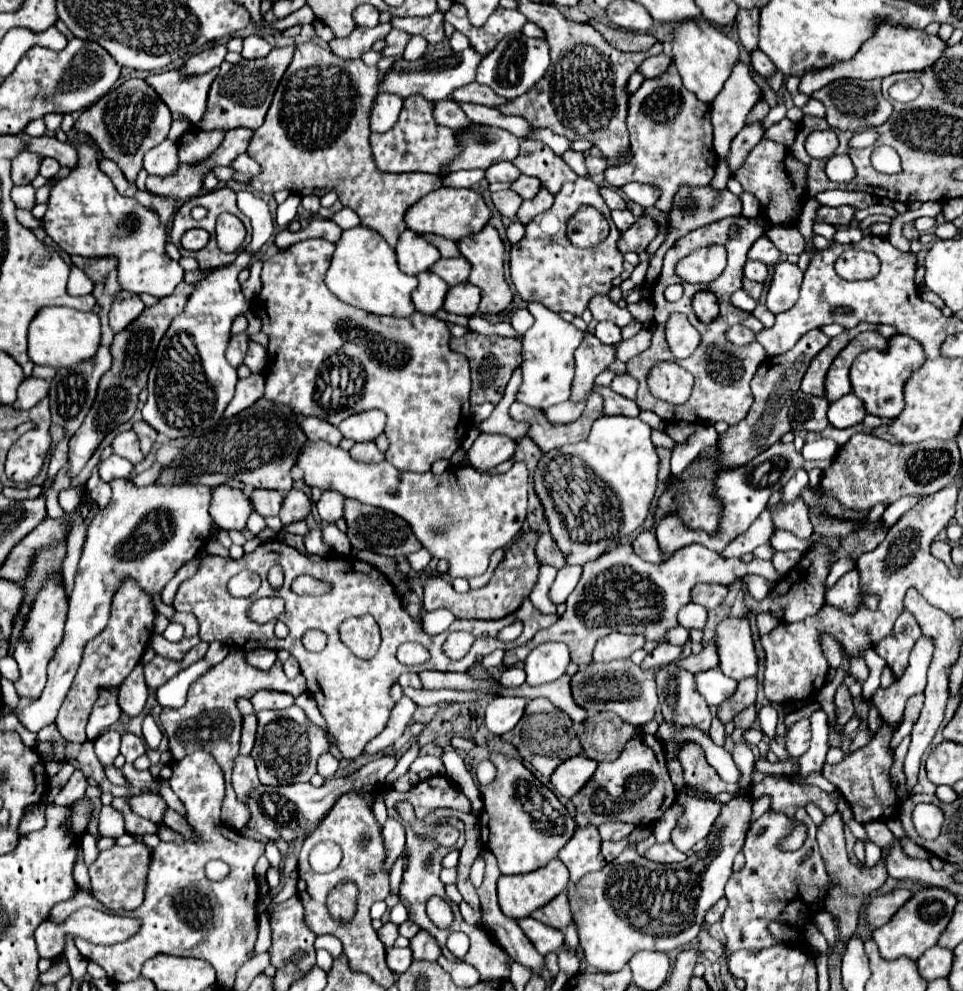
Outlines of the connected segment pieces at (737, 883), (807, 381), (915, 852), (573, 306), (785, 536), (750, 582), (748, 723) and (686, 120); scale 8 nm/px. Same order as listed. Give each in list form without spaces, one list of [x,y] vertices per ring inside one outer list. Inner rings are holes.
[[[769,808],[759,820],[751,824],[749,836],[743,846],[743,854],[747,858],[747,864],[741,872],[733,872],[729,876],[729,882],[725,886],[725,898],[729,900],[729,906],[723,914],[723,932],[727,936],[725,950],[737,952],[737,950],[751,950],[759,952],[773,944],[793,944],[799,948],[805,948],[809,956],[813,954],[807,940],[805,940],[805,924],[799,924],[801,920],[811,920],[817,912],[821,912],[825,906],[825,896],[829,896],[829,890],[833,888],[829,884],[829,872],[825,872],[825,860],[821,860],[821,852],[816,840],[816,825],[809,820],[809,814],[805,808],[797,808],[793,814],[795,822],[803,822],[809,828],[809,836],[801,850],[797,852],[779,852],[777,842],[787,836],[791,828],[791,818],[785,812],[773,812]],[[771,922],[781,922],[783,926],[791,930],[799,930],[799,942],[793,940],[779,940],[775,938],[767,926]]]
[[[859,322],[855,328],[841,332],[839,336],[831,338],[831,342],[827,344],[825,350],[821,350],[809,364],[805,376],[803,376],[803,392],[807,394],[815,394],[815,396],[823,396],[823,382],[825,382],[825,374],[831,366],[831,362],[835,360],[835,356],[859,334],[865,330],[877,330],[877,324],[869,324],[869,322]]]
[[[905,838],[905,840],[901,840],[901,848],[903,848],[903,852],[907,854],[907,856],[917,856],[917,858],[921,858],[921,860],[929,860],[929,852],[925,852],[923,848],[919,848],[913,840],[909,840],[909,838]]]
[[[581,176],[575,182],[563,184],[559,194],[555,196],[555,204],[547,212],[531,220],[525,226],[525,236],[511,246],[509,270],[515,292],[525,302],[537,300],[553,312],[571,312],[573,316],[581,316],[581,312],[587,308],[589,298],[595,294],[607,294],[611,290],[613,278],[617,278],[623,270],[623,256],[615,246],[617,238],[619,230],[615,228],[609,208],[599,194],[599,186],[593,184],[589,176]],[[581,204],[595,206],[603,216],[609,216],[611,224],[609,236],[589,248],[571,246],[565,234],[565,222]]]
[[[773,530],[769,544],[773,550],[799,550],[801,554],[805,554],[809,550],[811,540],[799,540],[795,538],[791,532],[785,530]]]
[[[745,576],[745,578],[741,578],[741,582],[747,584],[747,590],[749,590],[749,594],[753,594],[753,598],[763,598],[773,586],[773,582],[767,582],[761,576]]]
[[[749,706],[749,708],[745,708],[745,710],[741,710],[735,718],[733,718],[733,724],[737,726],[737,728],[743,728],[743,730],[747,730],[747,728],[751,728],[753,726],[753,720],[757,718],[757,712],[755,712],[755,706]]]
[[[673,64],[659,78],[645,80],[639,90],[629,96],[627,130],[631,138],[633,158],[629,164],[607,168],[607,184],[621,188],[623,184],[635,180],[657,186],[661,190],[661,198],[657,200],[655,208],[659,208],[661,212],[669,212],[669,208],[673,208],[673,196],[677,194],[677,188],[681,188],[681,184],[689,184],[689,188],[709,186],[717,166],[709,112],[709,104],[699,102],[689,90],[683,88]]]

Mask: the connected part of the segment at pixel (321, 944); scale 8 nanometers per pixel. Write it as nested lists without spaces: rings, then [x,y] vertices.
[[[321,936],[321,938],[317,938],[317,940],[315,940],[315,948],[317,948],[317,950],[321,950],[321,948],[327,950],[333,958],[339,958],[341,952],[343,952],[343,950],[341,950],[341,942],[339,942],[335,936]]]

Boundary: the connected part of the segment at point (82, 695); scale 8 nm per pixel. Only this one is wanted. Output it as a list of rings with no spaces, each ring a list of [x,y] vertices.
[[[131,578],[123,580],[123,584],[113,596],[109,622],[101,630],[101,634],[97,634],[93,640],[87,642],[73,686],[67,692],[63,706],[57,714],[55,726],[67,742],[83,744],[87,740],[85,726],[87,726],[89,712],[99,696],[99,690],[119,686],[129,676],[129,672],[135,668],[135,664],[141,662],[141,656],[149,648],[149,640],[153,636],[153,622],[155,622],[153,600],[149,600],[149,596],[141,592],[141,586],[137,584],[137,580],[131,580]]]

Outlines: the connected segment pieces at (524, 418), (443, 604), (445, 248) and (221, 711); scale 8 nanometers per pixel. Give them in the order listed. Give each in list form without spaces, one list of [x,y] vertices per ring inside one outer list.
[[[589,398],[589,406],[585,408],[583,416],[569,424],[553,424],[547,420],[543,410],[535,410],[519,402],[511,404],[511,416],[517,422],[527,422],[527,438],[531,438],[541,448],[541,452],[549,452],[553,448],[573,444],[589,436],[591,424],[601,416],[601,398]]]
[[[529,532],[527,536],[521,536],[515,540],[511,550],[505,552],[505,560],[501,566],[495,570],[493,578],[489,580],[487,586],[479,590],[471,590],[467,594],[459,594],[453,590],[451,582],[445,580],[443,576],[431,576],[425,584],[425,598],[423,598],[423,608],[425,610],[437,610],[437,608],[447,608],[455,614],[455,618],[479,618],[479,620],[497,620],[501,616],[507,616],[515,612],[521,602],[529,596],[533,586],[537,584],[537,572],[539,572],[539,560],[535,556],[535,532]]]
[[[425,234],[423,238],[425,238],[425,240],[429,240],[429,242],[431,242],[439,252],[441,252],[441,256],[443,256],[443,258],[459,256],[459,248],[457,248],[457,244],[455,244],[453,240],[447,240],[447,238],[437,236],[437,234]]]
[[[231,648],[227,658],[207,670],[203,676],[199,676],[187,692],[187,702],[181,708],[163,708],[161,712],[161,724],[165,728],[165,734],[169,738],[169,752],[175,760],[183,760],[187,754],[193,754],[197,750],[207,750],[211,756],[217,760],[225,774],[227,782],[227,792],[223,798],[223,812],[221,820],[225,826],[233,830],[241,830],[245,826],[245,820],[249,818],[249,812],[241,800],[237,800],[237,794],[233,792],[231,786],[231,768],[233,768],[233,758],[239,754],[239,736],[241,736],[241,714],[235,708],[237,698],[251,698],[257,690],[279,690],[279,692],[289,692],[293,696],[299,696],[307,692],[307,680],[305,676],[297,676],[289,680],[283,672],[281,662],[273,664],[269,672],[253,668],[245,664],[245,652],[239,648]]]

